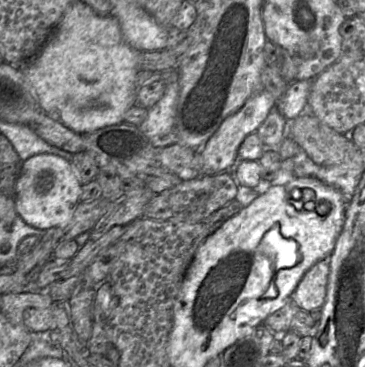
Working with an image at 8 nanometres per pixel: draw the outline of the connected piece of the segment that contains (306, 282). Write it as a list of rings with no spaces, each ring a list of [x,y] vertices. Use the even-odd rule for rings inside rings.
[[[329,258],[314,264],[302,277],[292,295],[300,310],[315,312],[320,310],[326,300],[329,275]]]

